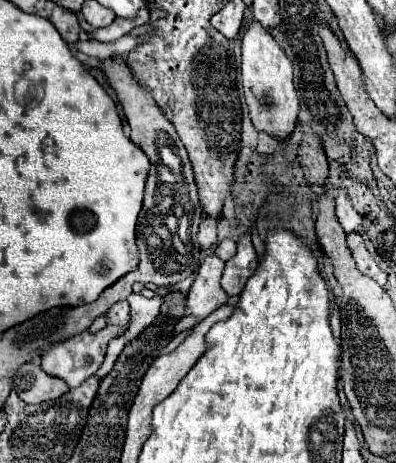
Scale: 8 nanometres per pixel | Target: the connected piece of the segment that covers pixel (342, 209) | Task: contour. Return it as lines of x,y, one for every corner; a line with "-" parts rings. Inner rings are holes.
338,188
338,196
336,196
336,216
338,216
338,222
342,224
344,232
354,232
362,224
360,214
354,210
352,200
346,194
344,188

